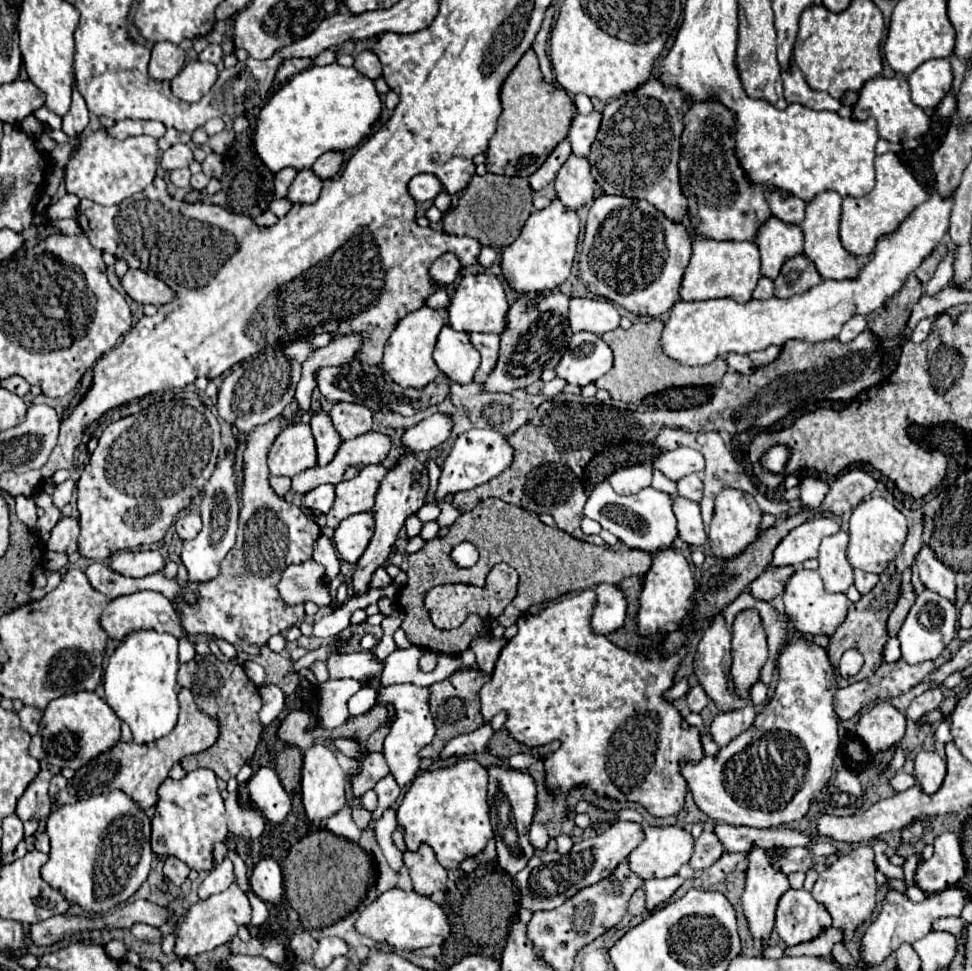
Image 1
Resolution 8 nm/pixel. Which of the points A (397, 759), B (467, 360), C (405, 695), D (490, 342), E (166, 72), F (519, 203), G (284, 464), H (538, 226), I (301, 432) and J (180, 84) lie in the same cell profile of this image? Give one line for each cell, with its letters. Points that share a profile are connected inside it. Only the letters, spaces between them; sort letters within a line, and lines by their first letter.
A C
B
D
E
F
G I
H
J

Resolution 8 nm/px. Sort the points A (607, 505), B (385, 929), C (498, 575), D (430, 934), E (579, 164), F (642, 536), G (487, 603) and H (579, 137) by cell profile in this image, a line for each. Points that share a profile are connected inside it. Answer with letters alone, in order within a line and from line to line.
A F
B D
C G
E
H

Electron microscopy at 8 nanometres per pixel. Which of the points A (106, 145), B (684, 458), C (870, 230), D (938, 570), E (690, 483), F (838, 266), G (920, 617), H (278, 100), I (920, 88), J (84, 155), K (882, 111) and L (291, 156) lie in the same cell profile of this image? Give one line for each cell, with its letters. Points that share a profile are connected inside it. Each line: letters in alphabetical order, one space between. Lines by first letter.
A J
B
C
D
E
F
G
H L
I
K

